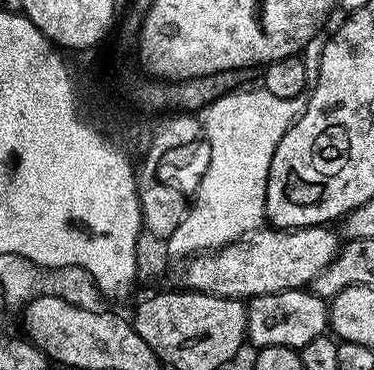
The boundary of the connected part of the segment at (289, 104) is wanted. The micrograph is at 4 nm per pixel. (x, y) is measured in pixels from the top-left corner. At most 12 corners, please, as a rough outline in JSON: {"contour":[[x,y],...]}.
{"contour":[[242,88],[203,110],[211,160],[167,240],[185,260],[262,229],[301,98]]}

